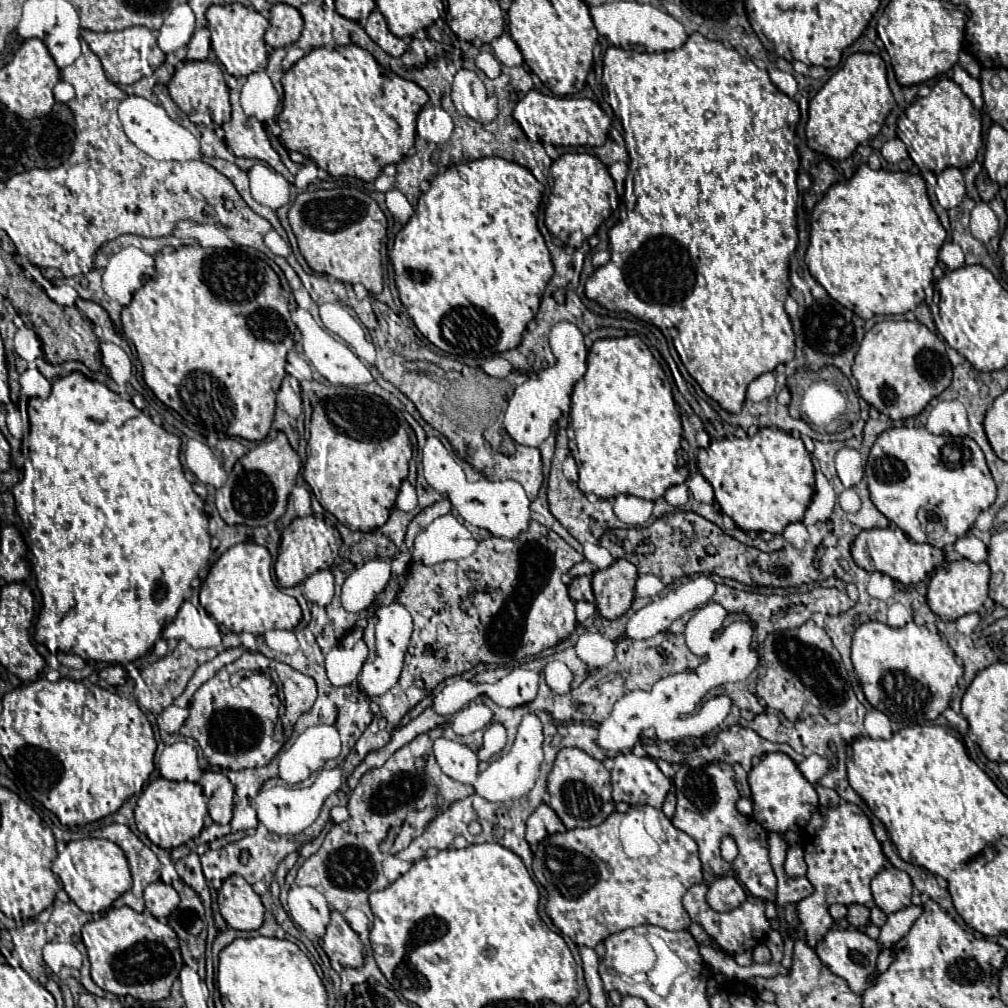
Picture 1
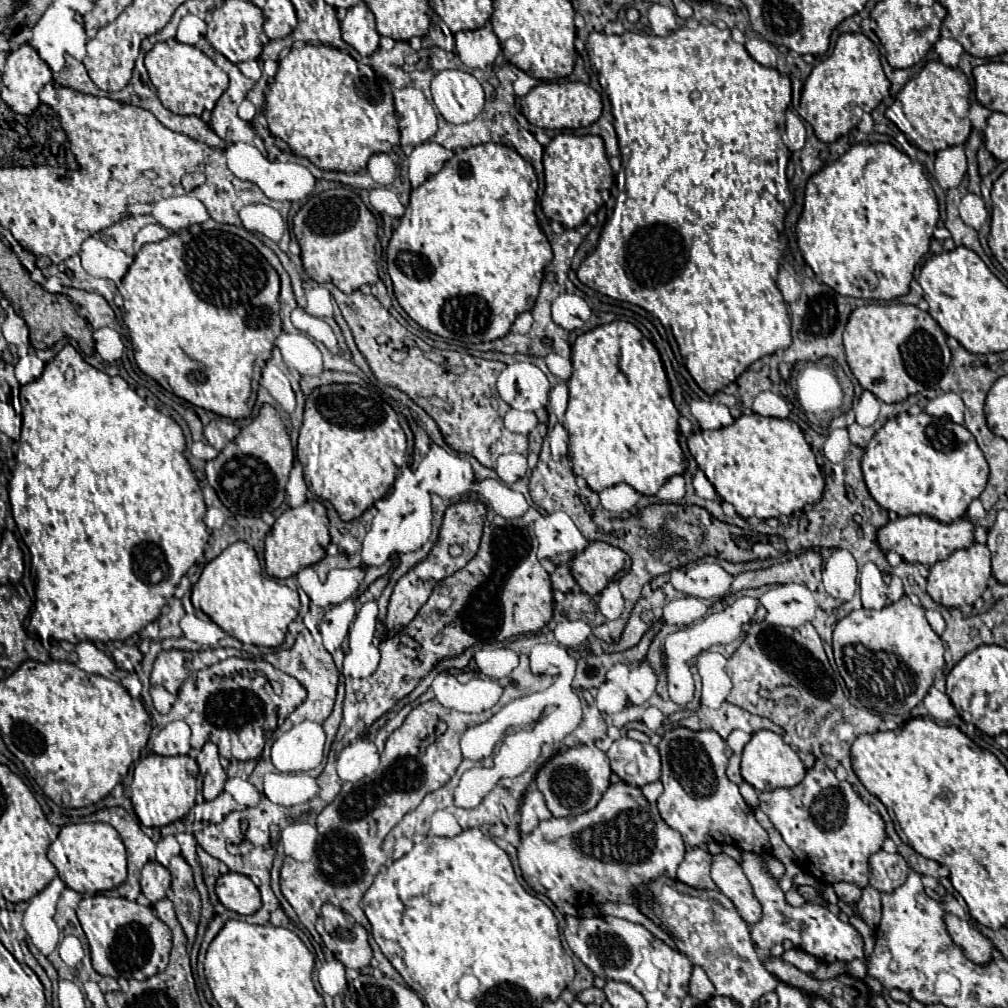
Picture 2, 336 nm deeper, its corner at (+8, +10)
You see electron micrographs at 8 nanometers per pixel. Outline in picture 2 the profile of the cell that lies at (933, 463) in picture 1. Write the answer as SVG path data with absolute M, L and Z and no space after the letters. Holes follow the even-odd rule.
M908 412L890 418L870 440L862 456L862 474L870 496L886 510L898 516L924 514L942 524L960 520L968 504L978 498L988 482L988 462L976 444L976 438L960 424L946 418L934 418L926 412L912 416Z

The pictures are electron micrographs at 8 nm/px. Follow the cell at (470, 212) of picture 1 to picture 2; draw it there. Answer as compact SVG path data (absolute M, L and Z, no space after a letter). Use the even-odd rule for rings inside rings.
M494 142L472 146L472 148L466 148L462 152L456 152L454 158L450 158L438 174L430 176L422 186L412 190L406 214L400 218L400 226L394 230L394 234L390 238L390 244L386 250L386 264L388 264L388 274L390 274L392 284L394 284L394 296L414 322L418 322L424 330L430 330L430 332L434 332L450 342L456 342L462 346L472 346L472 344L492 342L492 340L504 338L510 332L512 322L522 312L532 310L532 306L538 298L542 278L544 278L544 266L552 260L552 248L550 248L550 244L548 244L548 240L538 224L538 218L534 214L538 200L537 190L538 180L532 164L526 162L514 148L494 144Z

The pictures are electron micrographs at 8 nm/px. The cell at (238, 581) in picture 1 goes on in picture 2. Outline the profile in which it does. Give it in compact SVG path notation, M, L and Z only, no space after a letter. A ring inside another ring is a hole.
M242 540L222 550L222 554L204 566L200 580L192 586L192 604L200 606L230 636L256 646L280 646L288 624L300 612L298 592L280 586L264 574L254 548Z

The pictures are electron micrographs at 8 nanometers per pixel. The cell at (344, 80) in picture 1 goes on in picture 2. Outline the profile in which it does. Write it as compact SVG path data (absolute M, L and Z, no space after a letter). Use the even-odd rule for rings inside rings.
M324 44L294 46L286 56L280 58L278 72L268 86L266 120L268 120L270 132L282 138L294 154L308 158L314 166L322 170L358 172L366 168L372 154L392 152L392 148L400 144L400 130L398 130L398 118L394 112L394 98L392 98L390 84L382 80L382 82L376 82L376 94L372 88L374 84L370 84L370 94L366 86L362 88L364 94L360 94L358 90L362 86L360 80L362 76L360 76L358 62L348 52L324 46Z

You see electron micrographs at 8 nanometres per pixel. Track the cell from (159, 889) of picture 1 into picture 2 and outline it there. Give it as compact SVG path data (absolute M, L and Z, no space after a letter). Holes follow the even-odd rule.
M148 862L142 868L140 886L142 886L142 894L152 904L156 904L158 900L166 898L166 890L170 888L170 872L158 862Z

